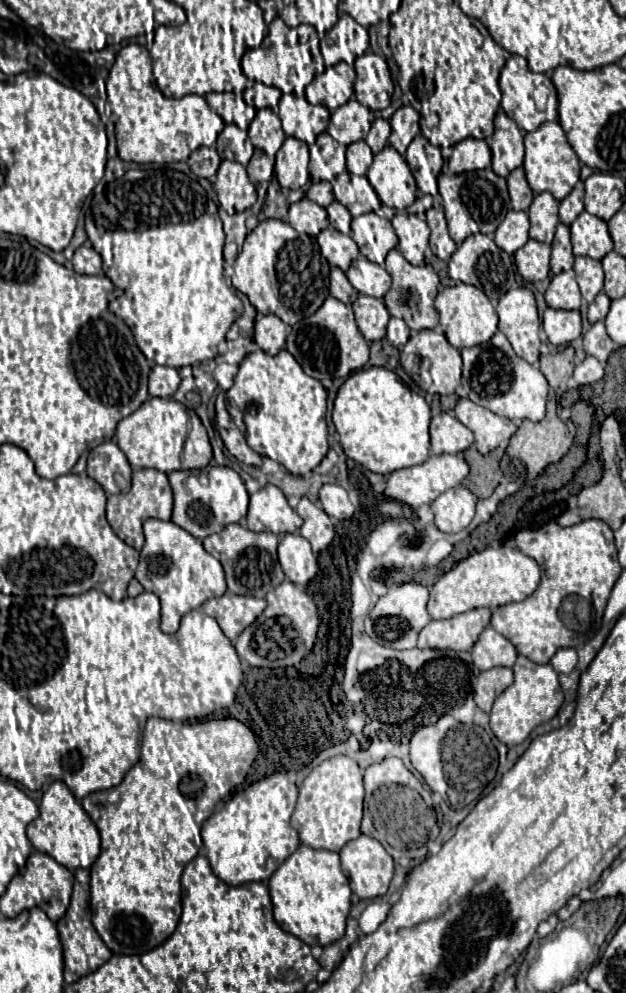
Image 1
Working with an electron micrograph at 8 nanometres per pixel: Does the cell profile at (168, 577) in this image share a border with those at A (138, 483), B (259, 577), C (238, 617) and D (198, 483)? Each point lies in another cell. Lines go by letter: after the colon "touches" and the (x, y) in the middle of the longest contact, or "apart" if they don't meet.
A: touches (143, 531)
B: touches (218, 561)
C: touches (214, 597)
D: touches (186, 530)

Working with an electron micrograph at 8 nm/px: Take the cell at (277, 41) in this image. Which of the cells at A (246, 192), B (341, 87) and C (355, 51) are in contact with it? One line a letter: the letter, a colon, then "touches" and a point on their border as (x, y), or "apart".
A: apart
B: touches (312, 80)
C: touches (321, 54)

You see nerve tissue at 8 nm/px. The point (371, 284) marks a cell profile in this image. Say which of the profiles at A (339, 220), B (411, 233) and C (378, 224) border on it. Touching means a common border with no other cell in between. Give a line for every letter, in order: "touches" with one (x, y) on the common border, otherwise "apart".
A: apart
B: apart
C: touches (371, 261)

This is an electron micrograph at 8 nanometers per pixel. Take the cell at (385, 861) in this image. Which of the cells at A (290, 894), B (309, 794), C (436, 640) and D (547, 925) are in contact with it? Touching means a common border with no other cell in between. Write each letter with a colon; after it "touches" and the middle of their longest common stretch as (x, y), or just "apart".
A: touches (345, 874)
B: touches (349, 841)
C: apart
D: apart

